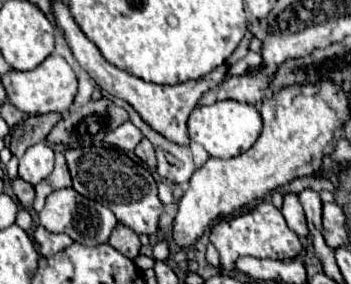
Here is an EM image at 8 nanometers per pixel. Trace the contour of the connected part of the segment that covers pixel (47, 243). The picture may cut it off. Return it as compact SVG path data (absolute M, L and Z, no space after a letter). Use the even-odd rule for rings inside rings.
M37 226L33 238L35 238L37 246L39 246L41 256L53 256L53 254L67 248L73 242L67 234L53 234L53 232L47 232L43 226Z

